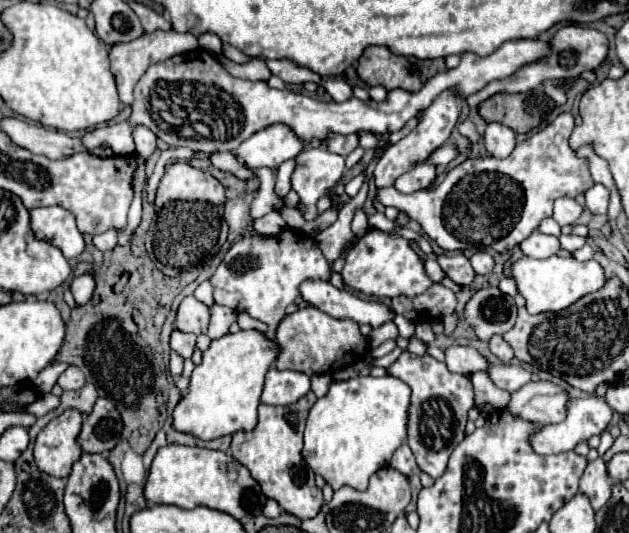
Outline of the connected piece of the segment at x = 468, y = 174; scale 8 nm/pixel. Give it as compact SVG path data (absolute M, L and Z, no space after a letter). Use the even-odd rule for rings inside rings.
M561 113L545 129L517 143L505 159L493 155L471 157L451 169L435 189L403 195L395 187L383 187L377 189L377 201L407 213L445 251L511 251L527 239L543 219L553 215L555 199L577 197L595 185L589 161L577 157L569 145L573 129L573 115Z

